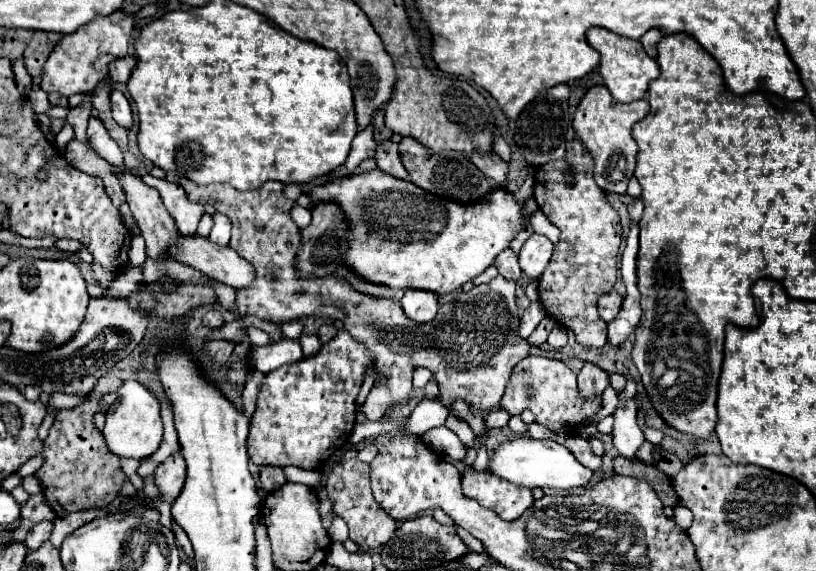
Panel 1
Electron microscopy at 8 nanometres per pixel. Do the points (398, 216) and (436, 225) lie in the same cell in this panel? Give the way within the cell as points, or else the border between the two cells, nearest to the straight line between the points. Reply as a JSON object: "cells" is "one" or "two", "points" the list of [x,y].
{"cells":"one","points":[[417,224]]}

